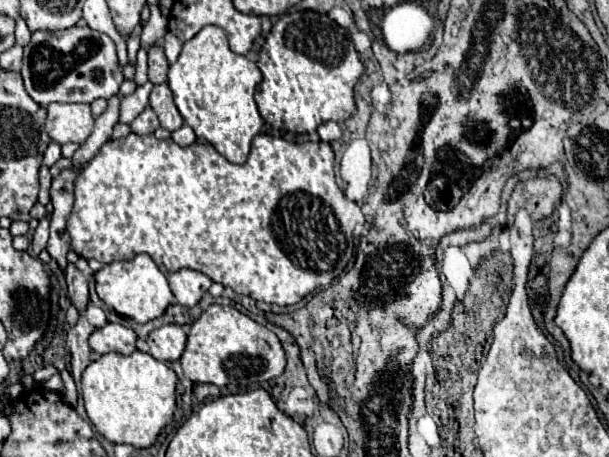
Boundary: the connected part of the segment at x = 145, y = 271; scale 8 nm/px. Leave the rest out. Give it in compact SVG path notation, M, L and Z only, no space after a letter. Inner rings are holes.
M138 254L132 260L106 264L100 272L96 272L96 292L108 308L116 310L120 316L130 318L138 324L162 316L174 298L166 276L160 272L160 268L154 264L154 260L148 254Z

